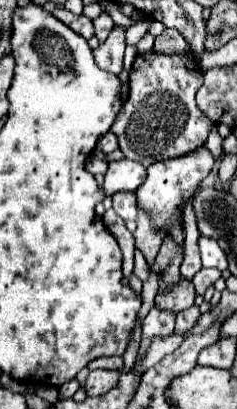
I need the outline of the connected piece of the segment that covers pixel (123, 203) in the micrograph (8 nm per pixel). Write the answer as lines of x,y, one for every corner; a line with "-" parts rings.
117,192
117,194
113,194
113,210
123,220
135,220
137,218
135,192

